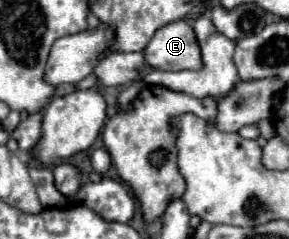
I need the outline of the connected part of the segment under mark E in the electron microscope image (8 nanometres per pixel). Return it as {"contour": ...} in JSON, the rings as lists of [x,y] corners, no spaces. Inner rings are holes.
{"contour":[[[182,19],[160,27],[144,47],[142,55],[154,69],[182,71],[202,67],[196,35],[192,27]]]}

